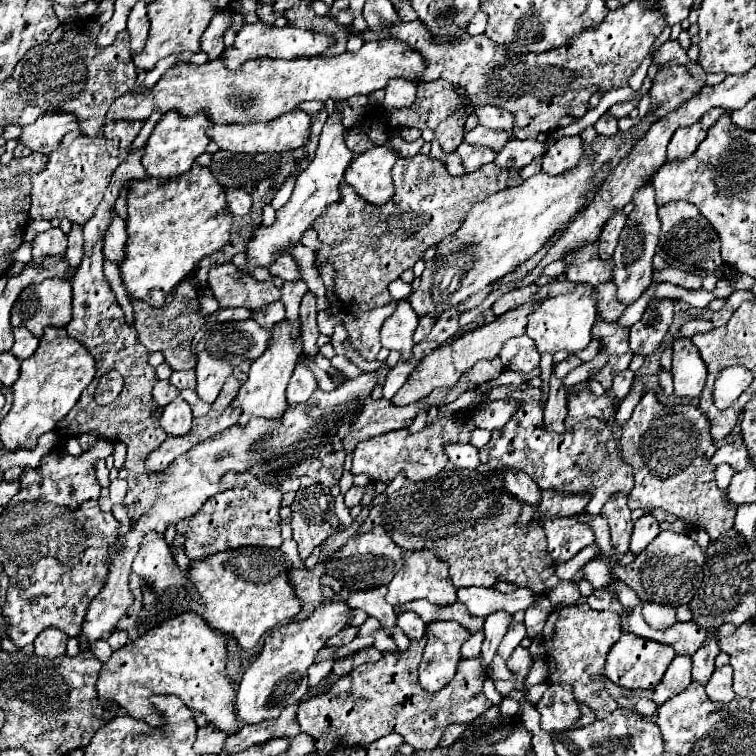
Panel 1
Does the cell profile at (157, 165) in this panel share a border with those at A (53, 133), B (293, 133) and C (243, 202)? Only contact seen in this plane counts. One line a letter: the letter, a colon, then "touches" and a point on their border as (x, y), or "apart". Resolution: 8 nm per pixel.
A: apart
B: touches (206, 132)
C: apart

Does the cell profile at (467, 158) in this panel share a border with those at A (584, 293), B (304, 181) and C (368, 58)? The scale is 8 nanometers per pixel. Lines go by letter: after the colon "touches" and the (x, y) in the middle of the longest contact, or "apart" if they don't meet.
A: apart
B: apart
C: apart

